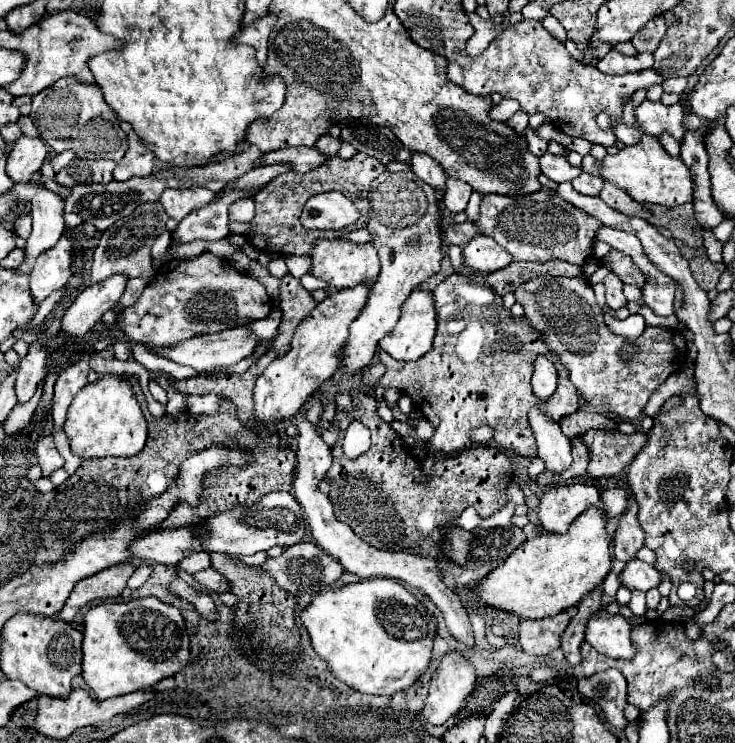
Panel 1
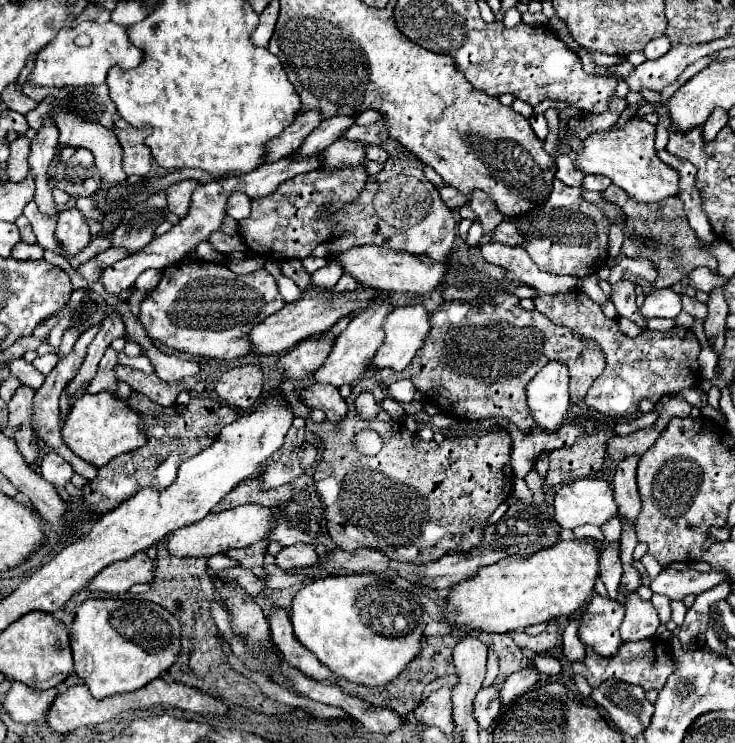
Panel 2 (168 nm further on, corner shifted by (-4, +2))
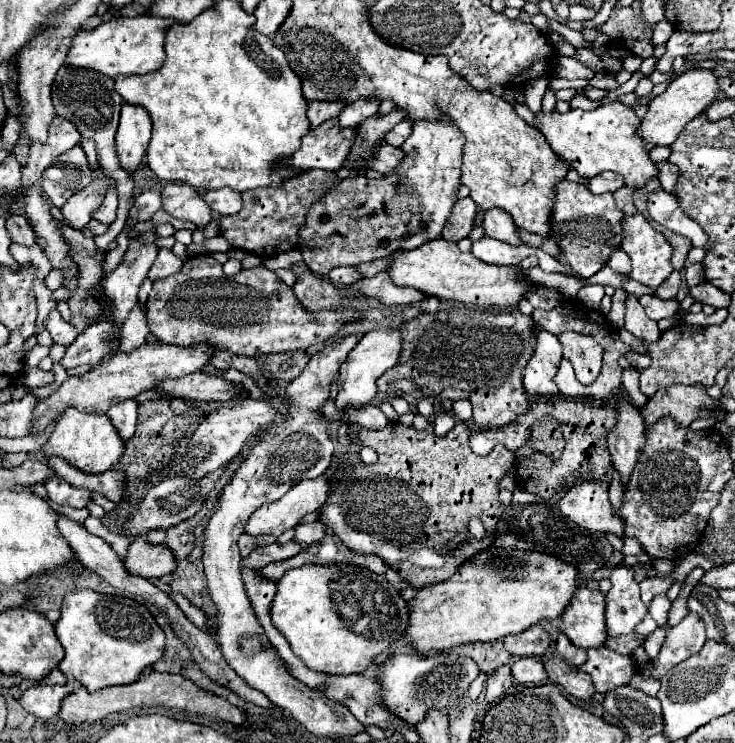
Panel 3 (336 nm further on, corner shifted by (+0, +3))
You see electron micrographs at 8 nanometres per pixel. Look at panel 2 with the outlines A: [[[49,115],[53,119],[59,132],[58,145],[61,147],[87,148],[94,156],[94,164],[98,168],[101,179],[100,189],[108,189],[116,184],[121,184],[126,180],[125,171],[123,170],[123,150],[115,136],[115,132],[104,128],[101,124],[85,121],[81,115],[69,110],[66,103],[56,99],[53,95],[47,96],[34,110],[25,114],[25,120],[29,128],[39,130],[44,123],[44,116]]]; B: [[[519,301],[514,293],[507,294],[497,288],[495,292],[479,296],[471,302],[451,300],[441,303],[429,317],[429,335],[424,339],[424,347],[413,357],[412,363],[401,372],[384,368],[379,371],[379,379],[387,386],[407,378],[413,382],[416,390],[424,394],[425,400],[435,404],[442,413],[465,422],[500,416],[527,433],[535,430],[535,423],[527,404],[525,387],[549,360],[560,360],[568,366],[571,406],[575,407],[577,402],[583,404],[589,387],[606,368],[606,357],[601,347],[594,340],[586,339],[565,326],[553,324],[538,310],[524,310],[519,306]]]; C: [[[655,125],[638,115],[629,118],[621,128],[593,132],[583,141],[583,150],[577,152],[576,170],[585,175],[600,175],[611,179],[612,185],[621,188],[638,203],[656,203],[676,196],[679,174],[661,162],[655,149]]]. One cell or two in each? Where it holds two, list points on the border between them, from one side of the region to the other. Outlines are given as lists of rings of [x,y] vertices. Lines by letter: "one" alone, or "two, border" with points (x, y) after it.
A: one
B: one
C: one

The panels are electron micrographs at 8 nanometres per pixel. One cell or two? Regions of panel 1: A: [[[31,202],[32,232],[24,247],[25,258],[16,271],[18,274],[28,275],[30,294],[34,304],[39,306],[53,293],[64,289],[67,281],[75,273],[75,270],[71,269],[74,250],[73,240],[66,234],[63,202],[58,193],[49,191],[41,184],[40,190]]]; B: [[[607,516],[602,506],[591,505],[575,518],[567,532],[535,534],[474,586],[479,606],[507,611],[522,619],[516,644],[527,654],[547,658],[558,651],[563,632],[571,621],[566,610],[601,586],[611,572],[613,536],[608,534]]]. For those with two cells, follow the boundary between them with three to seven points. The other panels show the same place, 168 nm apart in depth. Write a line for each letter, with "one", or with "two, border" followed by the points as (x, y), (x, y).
A: two, border (65, 234), (36, 258), (30, 275)
B: two, border (565, 611), (563, 610), (554, 615), (538, 619), (522, 619)

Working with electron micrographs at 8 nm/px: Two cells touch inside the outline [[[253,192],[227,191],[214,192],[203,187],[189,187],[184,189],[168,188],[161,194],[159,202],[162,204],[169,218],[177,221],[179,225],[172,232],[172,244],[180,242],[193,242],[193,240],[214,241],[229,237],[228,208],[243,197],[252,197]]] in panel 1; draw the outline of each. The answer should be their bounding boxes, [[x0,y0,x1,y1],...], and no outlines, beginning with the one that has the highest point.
[[159,187,215,223],[172,191,253,244]]

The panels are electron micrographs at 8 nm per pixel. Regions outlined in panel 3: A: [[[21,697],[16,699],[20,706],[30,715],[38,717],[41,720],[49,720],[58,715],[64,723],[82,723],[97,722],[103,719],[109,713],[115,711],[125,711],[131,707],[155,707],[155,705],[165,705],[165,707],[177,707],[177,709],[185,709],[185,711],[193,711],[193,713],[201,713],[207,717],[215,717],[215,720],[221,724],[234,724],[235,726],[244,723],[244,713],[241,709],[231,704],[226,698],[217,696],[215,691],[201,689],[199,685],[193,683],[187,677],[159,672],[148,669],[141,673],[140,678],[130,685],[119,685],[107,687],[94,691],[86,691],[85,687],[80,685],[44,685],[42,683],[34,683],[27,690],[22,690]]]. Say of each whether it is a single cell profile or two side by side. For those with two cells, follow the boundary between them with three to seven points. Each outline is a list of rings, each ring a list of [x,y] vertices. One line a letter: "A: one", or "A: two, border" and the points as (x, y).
A: two, border (73, 687), (61, 700), (58, 714)

